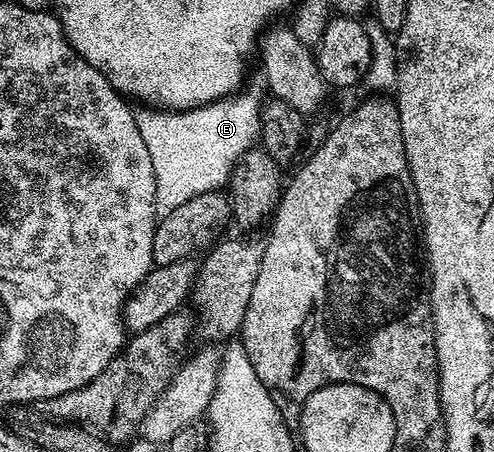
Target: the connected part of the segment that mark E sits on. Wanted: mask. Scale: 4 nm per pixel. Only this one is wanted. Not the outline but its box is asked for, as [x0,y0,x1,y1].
[136,84,263,211]

